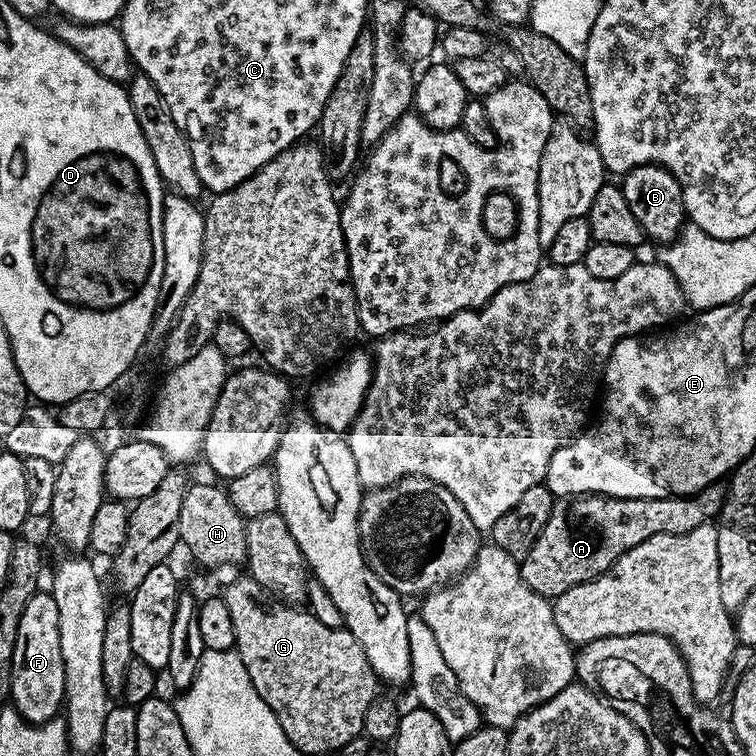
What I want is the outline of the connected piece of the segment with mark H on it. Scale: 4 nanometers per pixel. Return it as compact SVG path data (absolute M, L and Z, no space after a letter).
M189 483L186 494L182 498L182 514L178 517L180 527L180 544L188 547L188 552L204 568L228 568L231 564L243 565L247 561L246 554L246 520L234 510L227 491L223 487L215 488L212 484Z

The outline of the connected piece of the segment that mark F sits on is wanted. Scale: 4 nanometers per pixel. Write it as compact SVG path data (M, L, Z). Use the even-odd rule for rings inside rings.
M38 590L26 610L22 610L22 622L18 622L18 638L12 655L11 707L20 713L29 724L44 724L57 719L65 703L64 663L62 646L58 634L58 602L54 602L51 591Z

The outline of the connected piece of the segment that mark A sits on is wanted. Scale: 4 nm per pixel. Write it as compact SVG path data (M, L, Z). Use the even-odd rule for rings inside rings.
M717 482L708 484L689 496L673 494L662 498L619 500L617 496L589 494L557 499L552 505L550 518L546 518L546 526L542 526L542 534L538 534L530 554L526 554L526 558L520 564L524 584L545 598L561 596L566 590L582 582L597 580L606 570L610 570L610 566L614 566L619 556L646 542L646 538L654 538L654 534L686 534L690 530L698 530L698 526L713 523L720 515L725 495L725 485Z

